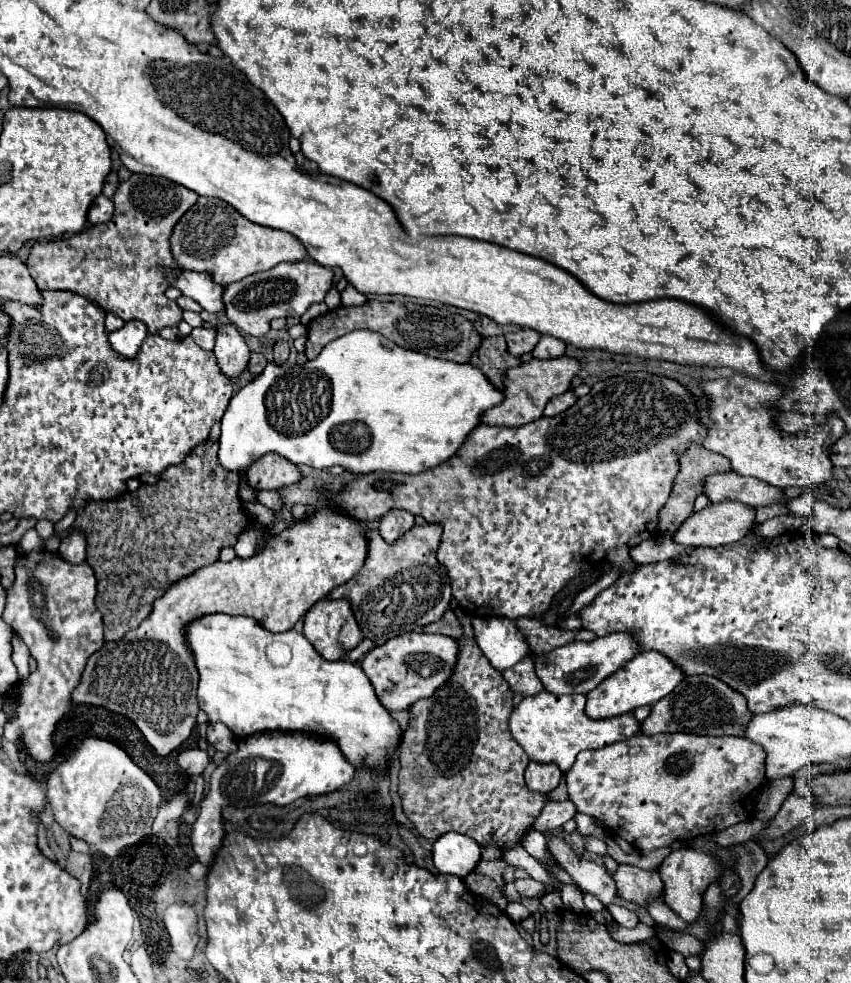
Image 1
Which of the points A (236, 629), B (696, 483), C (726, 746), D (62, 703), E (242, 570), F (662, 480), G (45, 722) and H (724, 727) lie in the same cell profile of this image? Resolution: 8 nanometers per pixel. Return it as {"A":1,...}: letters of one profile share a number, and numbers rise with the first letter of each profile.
{"A":1,"B":2,"C":3,"D":4,"E":5,"F":6,"G":4,"H":7}

